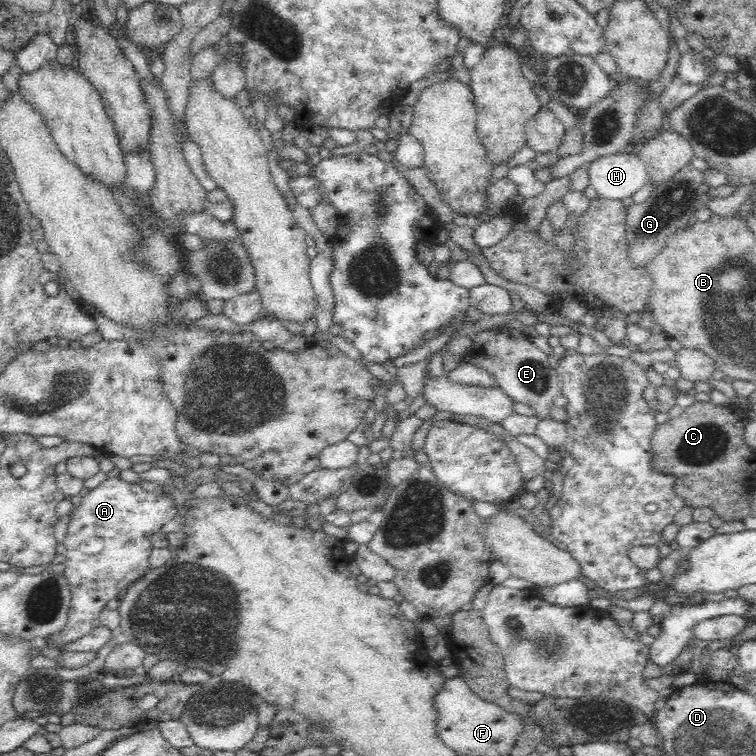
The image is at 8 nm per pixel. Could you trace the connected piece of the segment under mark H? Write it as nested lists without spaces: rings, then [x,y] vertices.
[[[636,150],[603,156],[588,168],[589,184],[597,196],[608,200],[632,197],[649,181]]]

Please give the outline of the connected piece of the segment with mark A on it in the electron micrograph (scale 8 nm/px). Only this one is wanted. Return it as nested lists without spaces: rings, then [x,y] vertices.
[[[120,476],[108,478],[97,488],[86,491],[79,500],[76,500],[75,507],[71,512],[68,532],[66,534],[62,551],[66,555],[63,562],[65,566],[64,576],[73,590],[73,604],[68,610],[68,622],[58,632],[46,638],[46,644],[53,642],[57,648],[63,648],[68,643],[80,640],[82,636],[90,634],[95,628],[101,626],[100,614],[108,606],[111,600],[120,601],[127,594],[128,588],[141,580],[151,569],[150,552],[154,546],[150,543],[153,534],[160,533],[162,527],[168,524],[177,513],[178,502],[172,502],[171,496],[166,492],[162,495],[148,493],[140,485],[128,484],[120,479]]]

